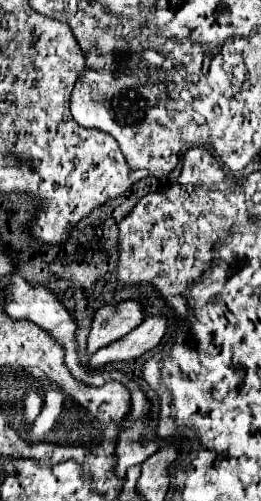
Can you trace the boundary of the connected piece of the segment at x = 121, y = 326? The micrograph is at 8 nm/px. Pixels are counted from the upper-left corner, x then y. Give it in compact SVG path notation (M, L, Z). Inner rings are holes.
M121 301L105 305L95 311L93 325L87 337L87 353L93 355L97 349L127 335L143 321L143 309L137 301Z

